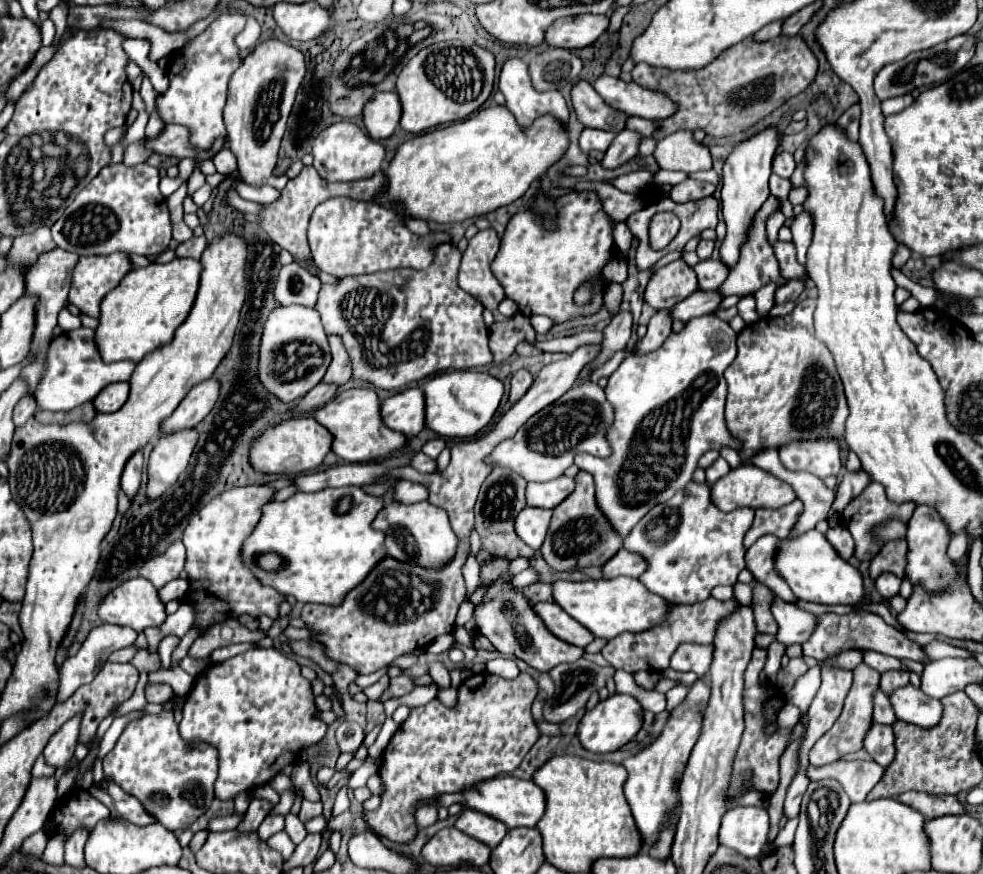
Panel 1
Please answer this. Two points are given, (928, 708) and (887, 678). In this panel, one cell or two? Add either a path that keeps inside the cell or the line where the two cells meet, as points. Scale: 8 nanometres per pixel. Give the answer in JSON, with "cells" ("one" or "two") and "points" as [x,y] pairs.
{"cells":"two","points":[[889,698],[896,690],[899,690],[901,687],[906,687],[910,684]]}

